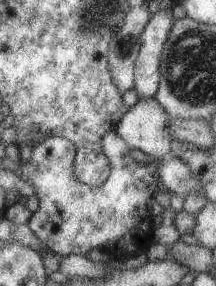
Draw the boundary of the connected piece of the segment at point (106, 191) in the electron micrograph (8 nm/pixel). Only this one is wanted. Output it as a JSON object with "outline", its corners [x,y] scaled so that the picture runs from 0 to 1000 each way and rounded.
{"outline":[[[519,451],[481,472],[472,528],[495,542],[514,570],[514,608],[495,636],[458,661],[435,661],[389,640],[352,605],[352,542],[361,514],[324,486],[287,479],[231,479],[204,500],[185,500],[157,521],[148,556],[120,570],[88,570],[106,598],[88,622],[130,633],[162,657],[190,703],[181,734],[153,752],[134,783],[148,804],[213,850],[213,860],[264,895],[324,899],[361,892],[407,899],[431,871],[463,871],[495,881],[514,902],[593,906],[676,885],[704,850],[718,850],[708,818],[722,794],[694,794],[708,759],[685,745],[685,696],[708,689],[731,664],[731,573],[750,563],[694,563],[694,570],[634,570],[602,542],[611,521],[583,490]]]}

